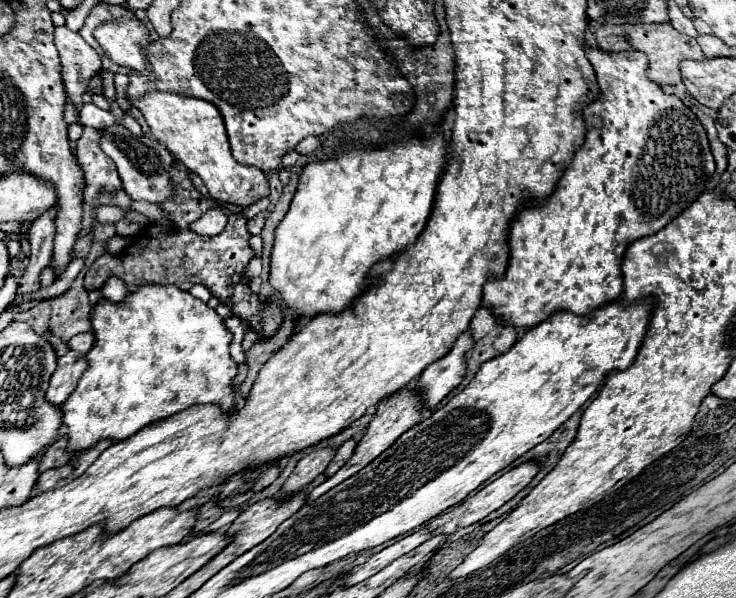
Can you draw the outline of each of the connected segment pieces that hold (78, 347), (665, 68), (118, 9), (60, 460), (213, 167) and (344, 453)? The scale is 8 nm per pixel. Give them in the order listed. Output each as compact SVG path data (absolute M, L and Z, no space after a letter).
M84 332L84 334L76 334L68 346L80 354L86 354L90 348L92 348L92 342L94 342L94 334L92 332Z
M620 24L596 30L596 42L604 50L642 50L648 54L648 78L660 86L664 84L678 84L680 82L680 62L682 60L704 60L704 54L698 42L686 34L680 34L672 28L672 24Z
M100 2L92 8L90 16L86 18L86 24L84 24L82 30L80 30L80 36L82 36L82 38L84 38L84 40L86 40L86 42L88 42L102 57L102 68L115 74L120 73L120 65L116 64L116 68L112 70L112 68L108 68L108 64L104 64L104 60L108 57L103 54L92 32L94 32L94 28L98 26L98 22L108 22L108 20L116 22L116 20L122 20L122 18L134 18L134 16L132 16L132 12L128 12L128 10L122 8L122 6Z
M58 438L42 454L42 458L40 458L40 472L46 472L50 468L58 468L58 466L66 464L70 458L72 458L72 452L68 452L68 440L66 438Z
M152 92L142 98L128 98L128 100L142 110L154 138L168 152L172 152L174 158L180 160L190 172L202 178L204 186L208 188L214 200L236 206L250 206L270 194L262 170L254 166L244 166L234 160L222 116L214 104L168 92Z
M354 438L346 440L346 442L336 450L336 454L334 454L334 458L332 458L332 462L328 464L328 468L326 468L324 474L326 474L326 476L332 476L334 472L338 472L338 468L348 462L348 458L350 458L352 452L354 452L354 448L356 448L356 440L354 440Z

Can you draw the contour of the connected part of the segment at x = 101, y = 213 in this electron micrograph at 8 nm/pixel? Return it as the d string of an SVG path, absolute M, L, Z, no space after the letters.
M100 206L96 210L96 220L102 224L116 224L124 218L124 214L126 214L126 210L120 210L114 206Z

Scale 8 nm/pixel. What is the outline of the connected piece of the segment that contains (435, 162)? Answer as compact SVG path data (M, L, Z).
M436 130L436 136L430 140L410 138L398 144L388 144L382 150L364 148L340 152L322 162L312 160L300 174L286 216L274 230L268 284L280 302L286 308L296 310L302 318L324 312L344 312L344 308L348 308L348 304L352 304L352 300L372 284L372 268L414 244L418 234L424 230L446 154L448 148L444 136Z

